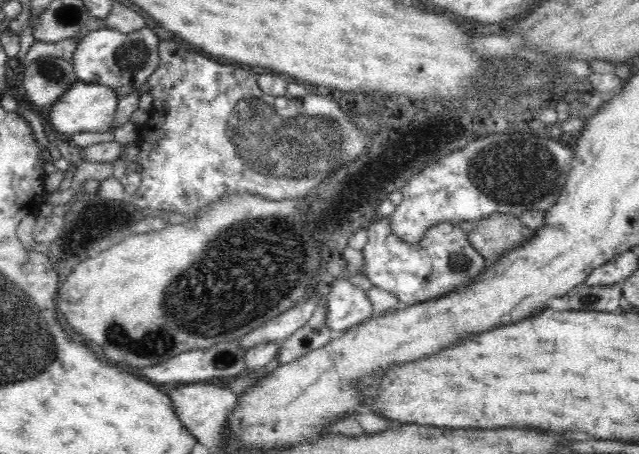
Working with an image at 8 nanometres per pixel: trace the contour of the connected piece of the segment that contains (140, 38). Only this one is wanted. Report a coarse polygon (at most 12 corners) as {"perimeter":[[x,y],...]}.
{"perimeter":[[89,32],[73,54],[86,84],[140,89],[158,32]]}

